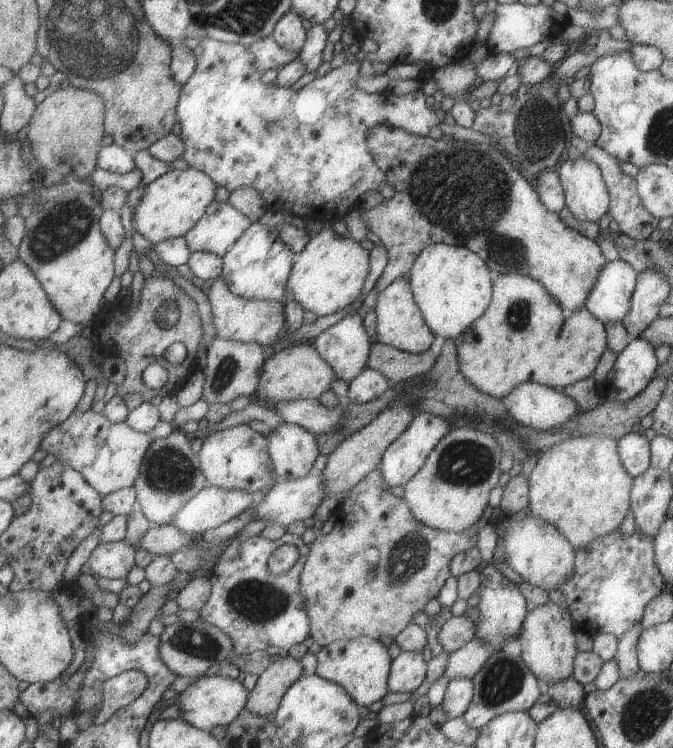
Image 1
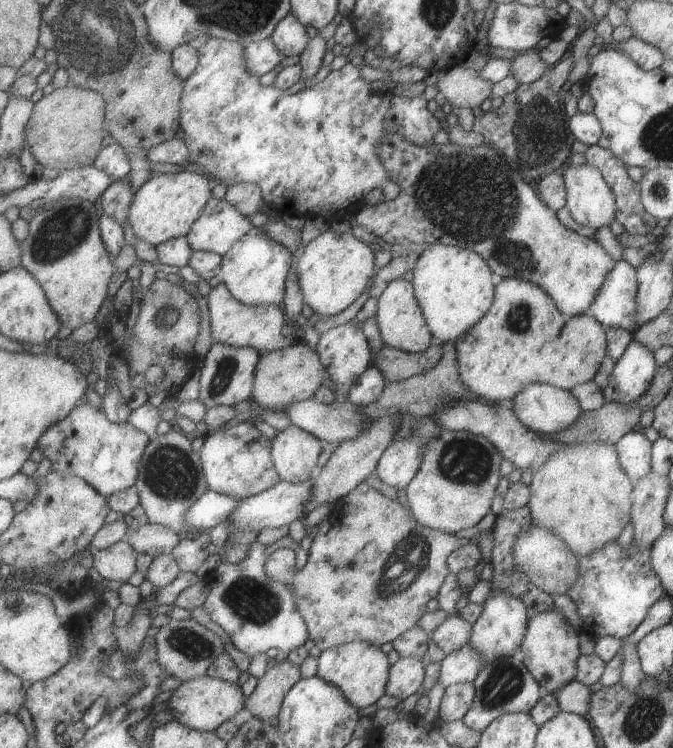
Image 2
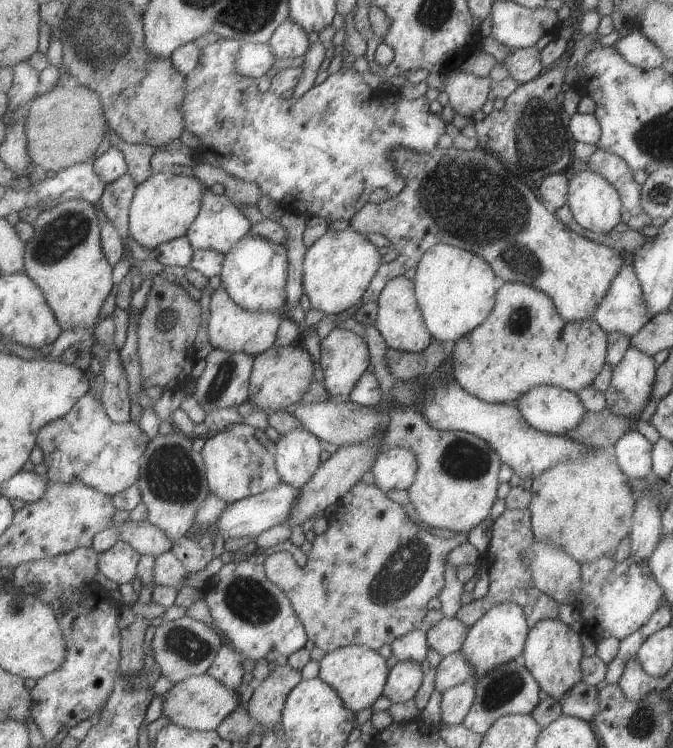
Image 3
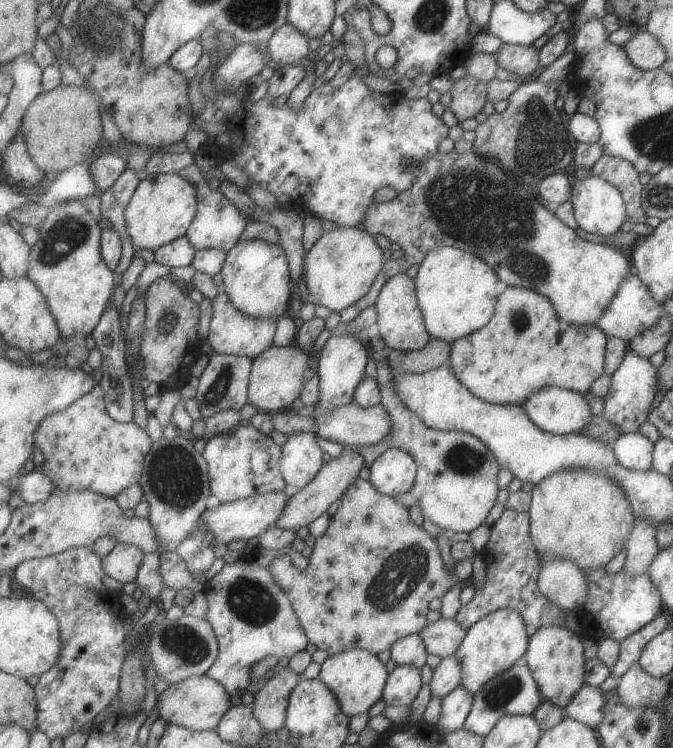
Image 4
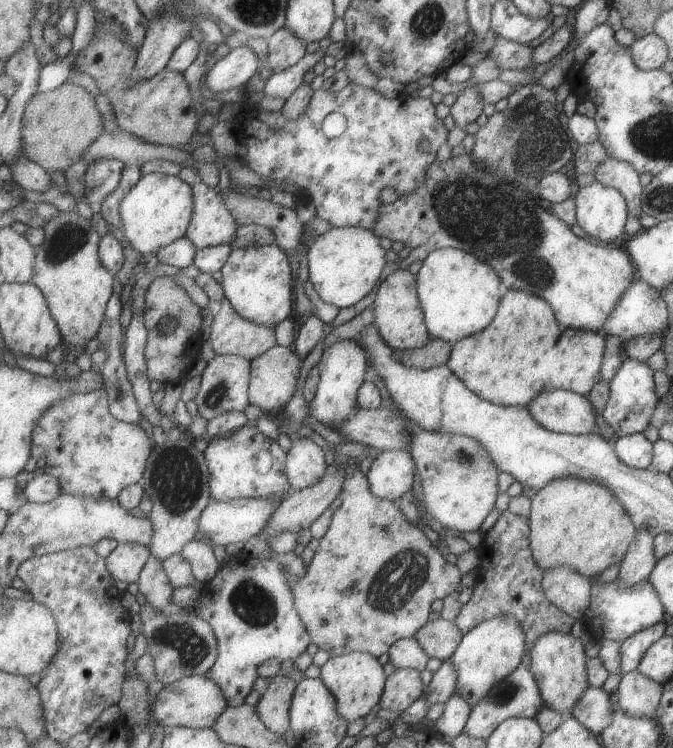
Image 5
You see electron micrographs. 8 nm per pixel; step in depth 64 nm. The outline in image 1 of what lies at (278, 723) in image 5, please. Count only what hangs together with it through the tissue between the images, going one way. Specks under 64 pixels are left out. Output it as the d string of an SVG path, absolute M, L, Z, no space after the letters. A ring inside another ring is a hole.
M289 655L276 657L271 666L258 677L246 708L253 714L273 718L281 708L287 690L303 676L301 660Z

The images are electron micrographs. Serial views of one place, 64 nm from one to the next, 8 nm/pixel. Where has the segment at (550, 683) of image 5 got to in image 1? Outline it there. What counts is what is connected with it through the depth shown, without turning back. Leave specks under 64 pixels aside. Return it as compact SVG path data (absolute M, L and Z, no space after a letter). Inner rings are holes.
M549 601L525 613L525 620L521 624L518 638L520 657L542 687L549 682L559 682L572 676L573 661L577 654L574 632L569 609L565 606L557 606Z

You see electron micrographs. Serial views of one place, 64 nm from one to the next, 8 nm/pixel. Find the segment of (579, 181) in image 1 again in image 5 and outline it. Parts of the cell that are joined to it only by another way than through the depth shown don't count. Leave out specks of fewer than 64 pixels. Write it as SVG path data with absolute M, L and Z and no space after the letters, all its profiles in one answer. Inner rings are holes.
M600 182L579 187L575 196L576 223L593 242L621 245L627 218L626 202L614 188Z

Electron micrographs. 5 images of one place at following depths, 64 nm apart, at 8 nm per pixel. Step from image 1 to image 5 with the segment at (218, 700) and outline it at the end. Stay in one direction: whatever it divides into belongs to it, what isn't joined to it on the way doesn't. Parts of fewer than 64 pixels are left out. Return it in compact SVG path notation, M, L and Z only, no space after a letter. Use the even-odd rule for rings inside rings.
M204 675L182 678L173 684L165 685L157 694L153 705L153 719L166 727L184 726L205 729L215 726L219 716L227 710L227 698L219 684Z

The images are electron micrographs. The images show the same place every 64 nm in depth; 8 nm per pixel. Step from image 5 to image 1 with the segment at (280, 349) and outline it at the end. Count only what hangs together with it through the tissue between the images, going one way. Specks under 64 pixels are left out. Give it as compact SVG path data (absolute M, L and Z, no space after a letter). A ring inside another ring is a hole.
M299 343L288 346L282 351L275 351L273 356L266 360L261 370L261 382L259 382L257 394L269 408L275 410L279 402L319 399L337 379L333 366L322 357L315 345Z

